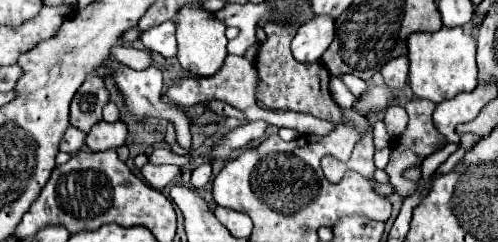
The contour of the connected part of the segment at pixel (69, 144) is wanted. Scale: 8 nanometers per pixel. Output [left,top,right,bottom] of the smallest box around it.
[59,127,85,153]

